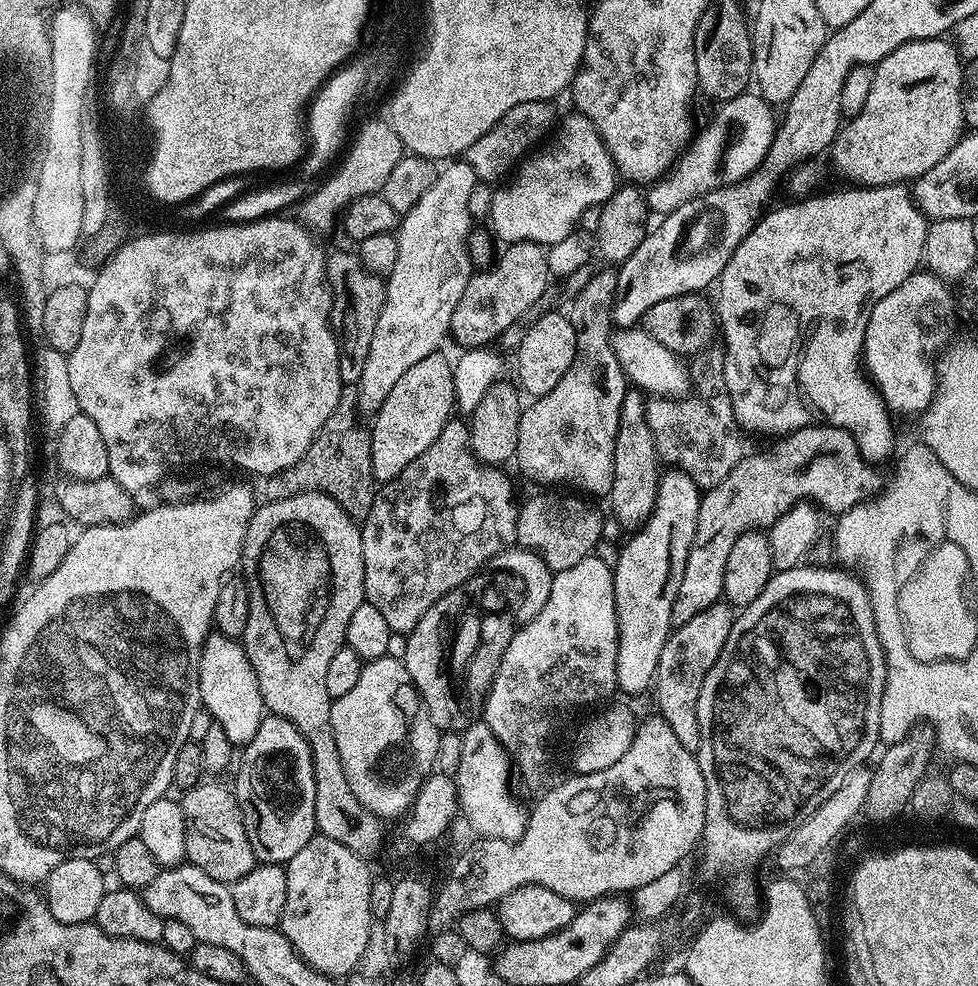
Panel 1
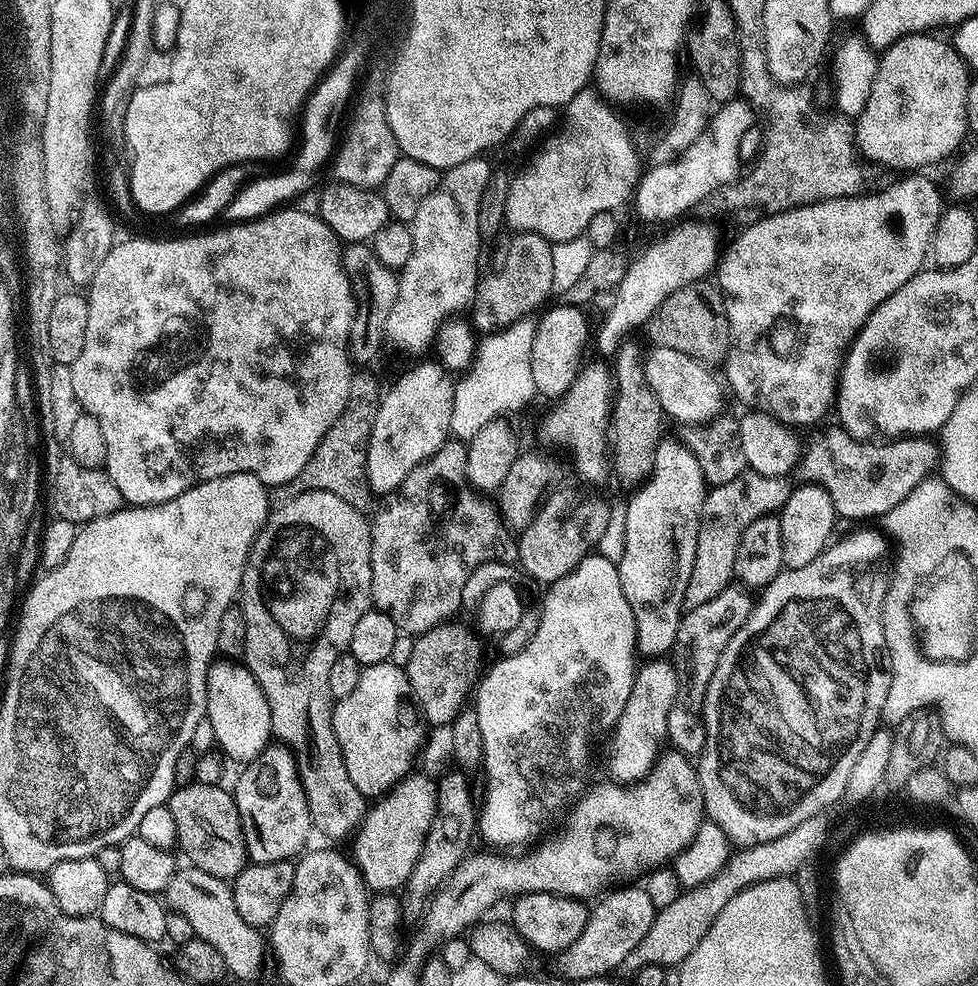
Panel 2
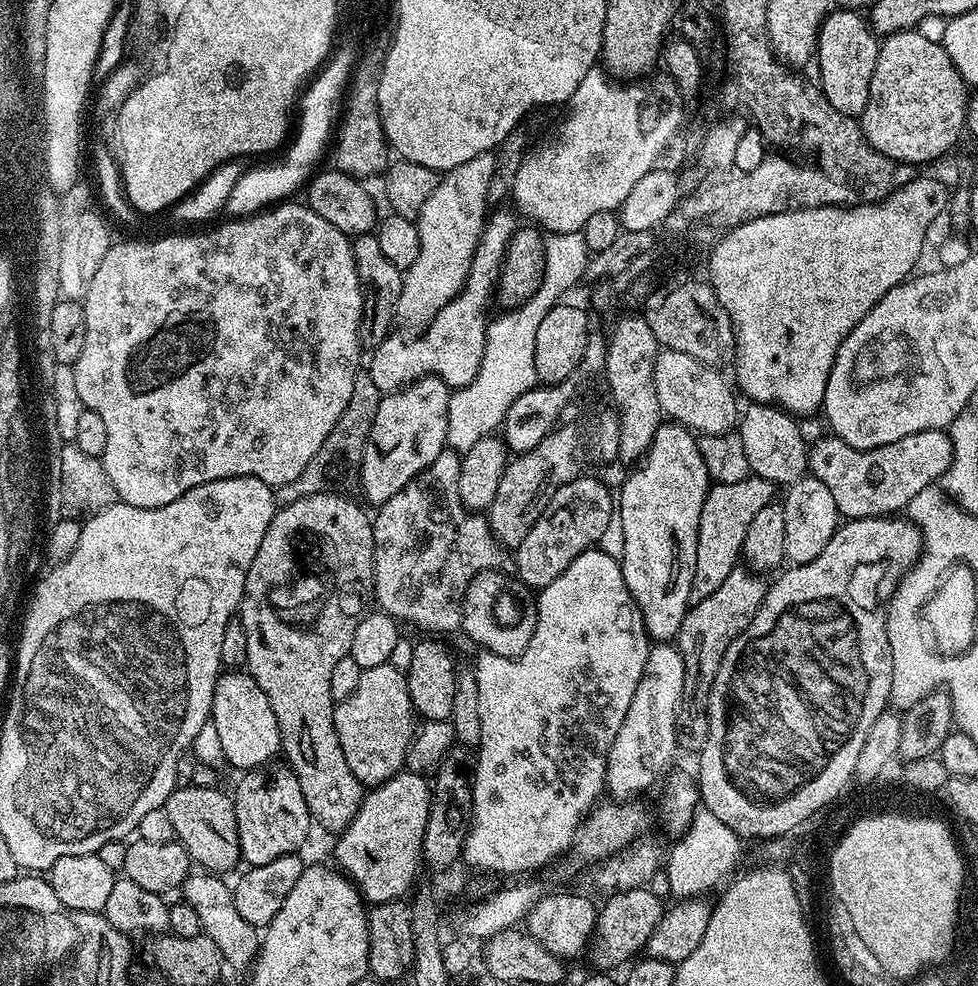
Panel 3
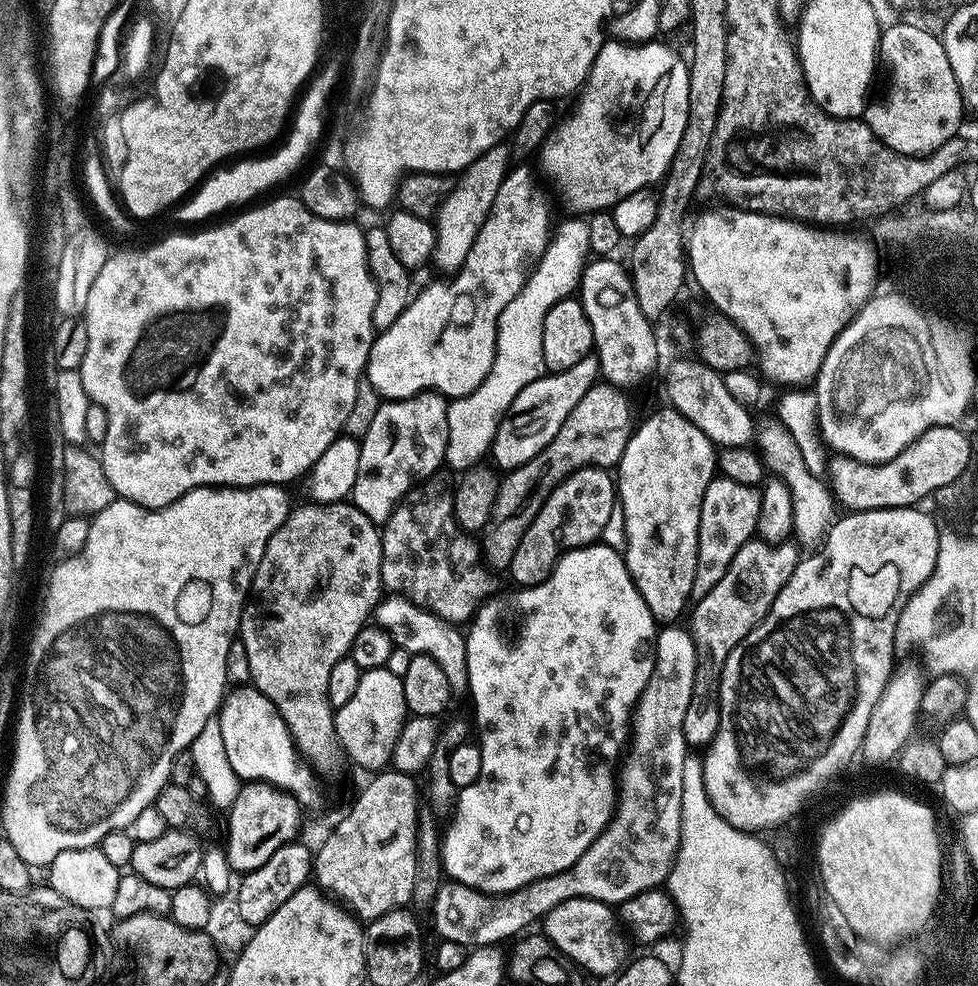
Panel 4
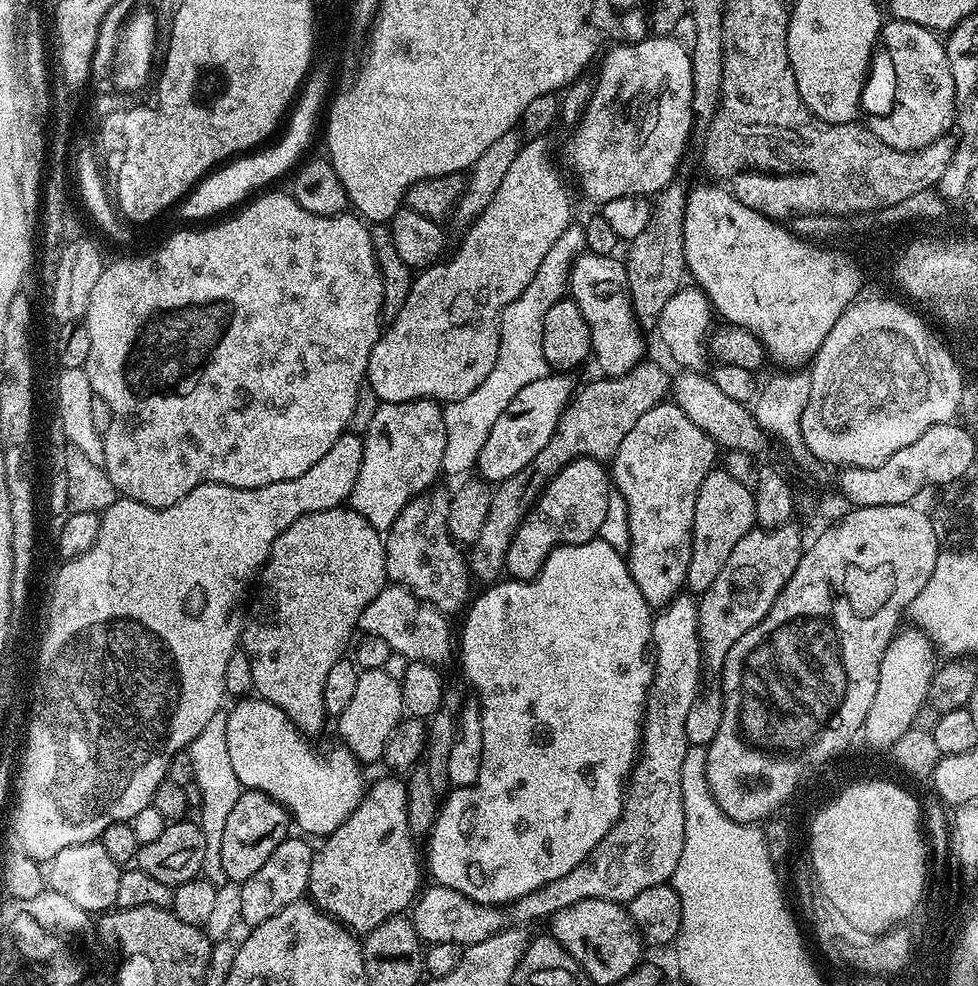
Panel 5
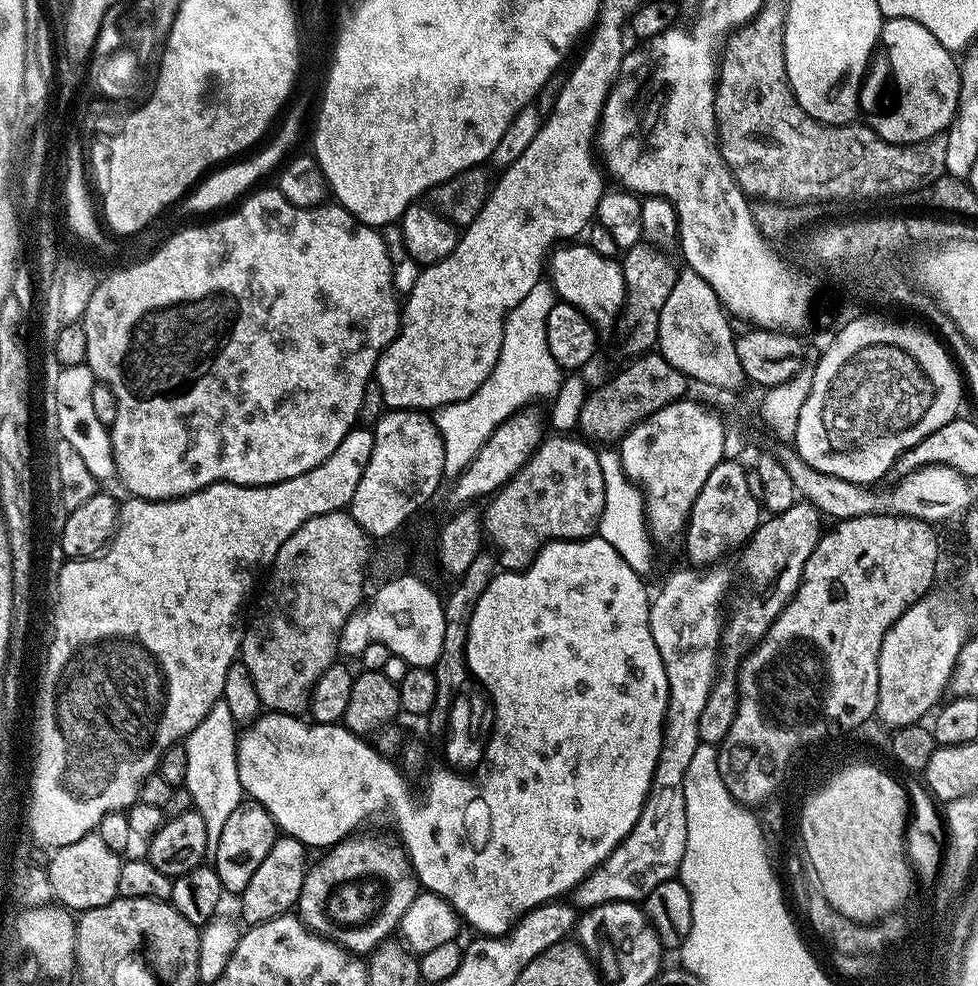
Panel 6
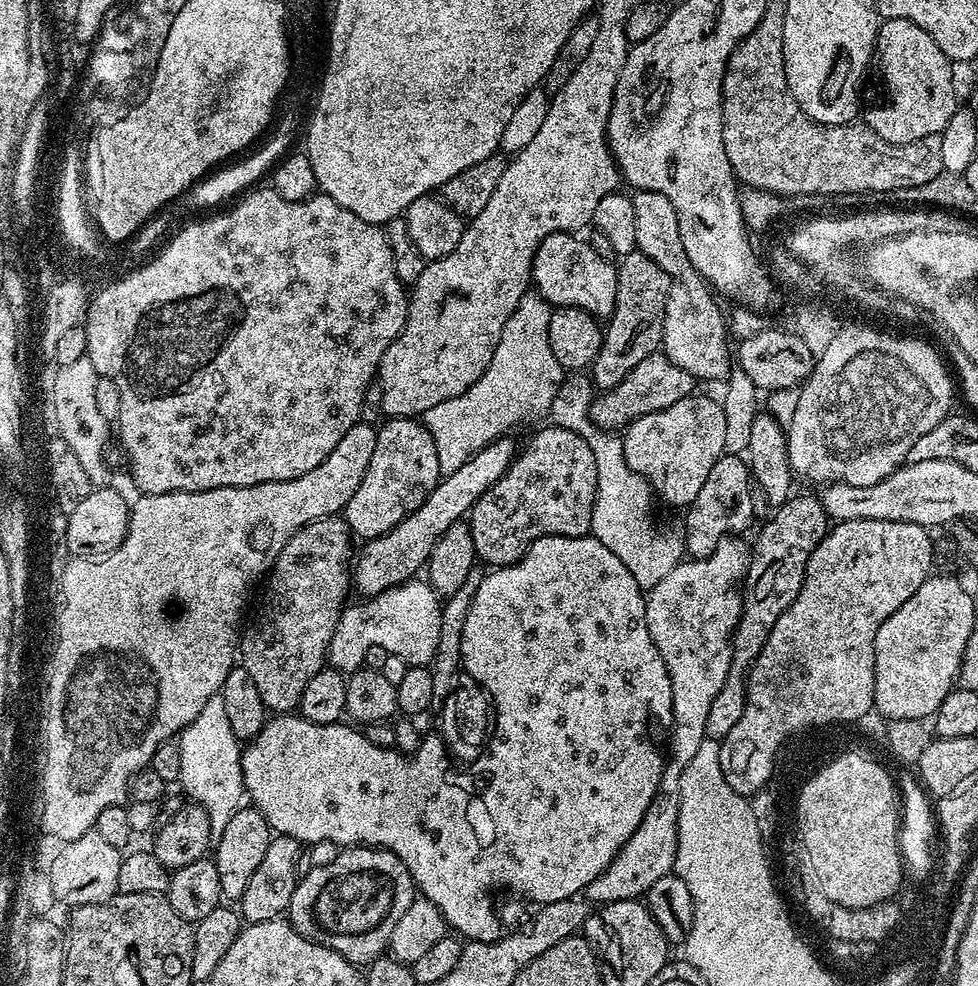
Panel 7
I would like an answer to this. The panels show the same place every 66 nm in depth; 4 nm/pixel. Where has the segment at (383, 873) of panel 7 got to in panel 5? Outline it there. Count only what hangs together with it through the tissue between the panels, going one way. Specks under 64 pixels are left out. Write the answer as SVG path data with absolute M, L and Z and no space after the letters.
M388 774L385 780L378 781L373 788L371 785L360 800L360 805L333 832L323 837L321 844L324 845L315 849L312 858L307 895L316 907L340 921L345 928L356 934L366 934L391 916L401 915L413 907L422 888L422 864L416 861L415 843L417 841L408 821L408 785L403 779Z

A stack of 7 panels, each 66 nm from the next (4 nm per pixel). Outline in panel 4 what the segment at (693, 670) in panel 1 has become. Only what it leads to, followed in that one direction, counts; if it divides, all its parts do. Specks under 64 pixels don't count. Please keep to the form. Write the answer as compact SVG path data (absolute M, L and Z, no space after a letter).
M759 538L747 540L742 550L734 554L734 562L730 562L730 570L722 574L718 586L714 586L706 598L695 601L690 623L696 655L694 686L690 706L686 706L686 718L682 718L682 734L689 749L703 749L711 744L714 734L718 734L720 679L726 658L730 650L734 650L734 646L738 646L738 642L742 642L742 638L746 638L746 634L750 634L750 630L754 630L754 626L766 618L774 598L778 598L778 590L782 590L790 574L794 574L801 559L801 549L795 543L775 545L765 544Z

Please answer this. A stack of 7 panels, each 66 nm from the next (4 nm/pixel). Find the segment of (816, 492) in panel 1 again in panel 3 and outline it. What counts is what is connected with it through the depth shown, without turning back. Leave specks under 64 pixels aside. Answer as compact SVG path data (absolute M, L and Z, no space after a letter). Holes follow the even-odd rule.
M944 430L910 434L881 448L855 448L837 436L824 434L808 451L808 470L826 484L841 517L865 520L871 516L891 517L927 487L946 474L952 461L952 443ZM749 474L742 482L713 483L709 487L700 515L698 562L694 566L690 601L710 598L710 594L714 594L714 590L718 590L722 582L726 582L726 574L730 574L738 567L738 561L744 550L746 530L750 530L750 522L754 522L758 510L773 503L772 490L774 490L772 482L753 474Z

